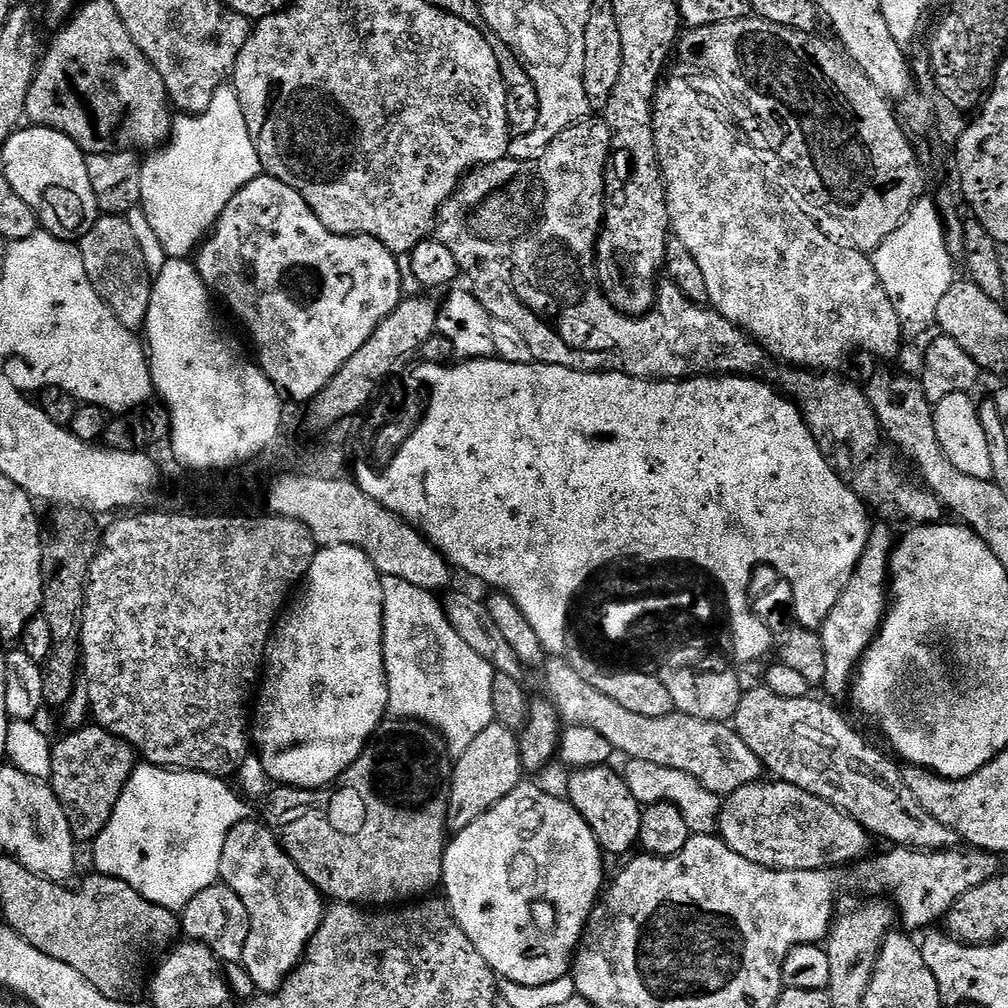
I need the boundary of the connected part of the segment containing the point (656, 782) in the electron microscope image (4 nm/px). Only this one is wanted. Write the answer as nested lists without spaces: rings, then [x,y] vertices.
[[[628,760],[625,765],[625,768],[622,768],[624,781],[626,786],[630,786],[630,794],[634,794],[634,798],[641,806],[656,804],[660,800],[670,802],[678,806],[678,810],[682,810],[682,818],[686,818],[686,826],[690,826],[693,836],[717,835],[722,798],[706,790],[706,786],[698,782],[698,778],[682,770],[670,770],[670,766],[654,766],[654,762]]]

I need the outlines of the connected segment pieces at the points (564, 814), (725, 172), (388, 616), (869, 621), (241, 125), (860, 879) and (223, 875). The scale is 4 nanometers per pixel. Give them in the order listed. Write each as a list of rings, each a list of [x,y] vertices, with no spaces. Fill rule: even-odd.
[[[521,782],[518,787],[512,791],[502,802],[498,802],[489,812],[482,814],[466,830],[455,833],[447,841],[444,850],[444,879],[442,881],[442,892],[446,897],[448,909],[452,912],[452,917],[462,926],[466,938],[474,942],[478,954],[486,958],[486,962],[496,973],[497,977],[503,978],[510,983],[521,983],[522,986],[544,986],[546,983],[552,983],[555,979],[569,975],[573,959],[577,948],[580,947],[580,938],[584,935],[584,927],[588,924],[588,919],[596,906],[596,901],[602,895],[602,889],[605,887],[604,880],[604,860],[605,853],[600,850],[600,843],[594,838],[590,826],[574,810],[574,806],[563,795],[551,796],[548,792],[543,792],[536,784]]]
[[[669,75],[657,87],[654,111],[652,113],[652,129],[654,130],[654,142],[656,143],[656,159],[660,166],[660,176],[664,180],[666,190],[666,206],[672,223],[670,232],[686,250],[698,262],[698,270],[702,270],[702,279],[706,281],[707,303],[716,309],[722,318],[734,322],[747,336],[757,340],[766,351],[775,356],[782,364],[792,364],[795,368],[810,368],[813,370],[836,370],[840,363],[851,352],[861,348],[880,360],[892,360],[900,352],[900,340],[902,341],[902,325],[898,314],[894,310],[894,302],[886,294],[884,287],[880,285],[880,279],[871,259],[865,253],[853,248],[843,248],[838,242],[826,238],[820,227],[804,215],[804,205],[788,195],[785,191],[779,192],[772,185],[768,172],[764,169],[765,157],[743,135],[735,123],[723,120],[706,101],[700,97],[700,92],[688,80],[680,76]]]
[[[386,576],[382,579],[382,606],[384,607],[384,669],[388,679],[388,712],[396,716],[409,716],[412,720],[421,720],[422,723],[429,724],[427,727],[439,732],[444,741],[448,743],[449,753],[453,757],[461,756],[466,750],[466,746],[470,746],[470,742],[474,742],[474,738],[478,738],[478,734],[482,734],[482,730],[486,730],[486,726],[490,726],[496,719],[494,714],[496,669],[490,662],[486,662],[486,658],[482,658],[478,654],[478,650],[474,650],[471,646],[466,646],[466,642],[462,642],[462,634],[458,634],[458,630],[454,630],[454,626],[448,620],[448,615],[444,612],[443,603],[433,593],[422,590],[418,586],[410,586],[410,582],[402,582],[402,578]]]
[[[873,527],[869,531],[866,550],[858,566],[852,571],[842,598],[838,598],[834,610],[830,610],[830,614],[818,629],[826,658],[822,688],[832,696],[840,696],[843,692],[845,695],[849,691],[860,659],[884,620],[886,605],[890,600],[890,561],[893,547],[894,535],[892,536],[890,529]]]
[[[231,86],[219,88],[204,112],[180,114],[175,117],[168,143],[153,151],[149,160],[142,163],[142,194],[139,207],[144,208],[144,220],[152,227],[152,236],[168,258],[188,258],[199,249],[202,241],[215,228],[222,210],[257,176],[261,175],[258,150],[250,138],[246,126],[246,114],[242,114],[242,102],[238,102],[236,89]]]
[[[893,847],[892,852],[884,852],[881,856],[873,855],[863,862],[857,863],[856,884],[861,893],[871,894],[876,898],[887,898],[894,905],[899,923],[905,929],[933,926],[947,917],[948,911],[974,886],[987,880],[993,880],[1002,871],[1001,857],[995,852],[979,850],[945,850],[943,852],[926,852],[915,848]]]
[[[246,818],[230,830],[226,846],[222,846],[220,880],[242,898],[246,914],[250,914],[244,968],[250,970],[257,993],[271,994],[284,985],[285,978],[303,960],[309,942],[324,920],[326,900],[288,857],[267,823],[252,819]]]

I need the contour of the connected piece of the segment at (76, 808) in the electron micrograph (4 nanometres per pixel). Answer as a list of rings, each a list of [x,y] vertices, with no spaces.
[[[80,726],[69,736],[52,745],[52,792],[58,798],[70,822],[72,836],[77,842],[95,842],[114,814],[114,806],[138,766],[138,753],[114,734],[99,726]]]

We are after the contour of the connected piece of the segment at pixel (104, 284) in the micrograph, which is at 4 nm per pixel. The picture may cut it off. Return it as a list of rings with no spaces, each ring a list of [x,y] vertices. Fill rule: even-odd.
[[[101,215],[99,222],[92,227],[90,234],[86,234],[78,242],[82,254],[82,266],[86,266],[86,278],[90,278],[90,286],[106,302],[106,306],[126,326],[126,330],[139,333],[143,329],[150,310],[150,294],[152,293],[153,273],[148,273],[148,260],[144,257],[144,248],[132,229],[132,224],[124,216]]]

